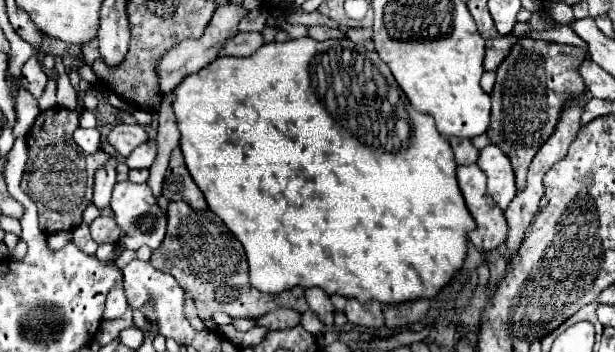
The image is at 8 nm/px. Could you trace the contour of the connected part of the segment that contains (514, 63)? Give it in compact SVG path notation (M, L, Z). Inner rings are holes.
M520 38L512 46L508 58L496 70L496 84L492 98L492 120L486 130L490 142L498 146L510 160L516 176L516 188L526 188L528 166L538 148L554 134L556 124L570 100L584 96L586 86L578 74L578 64L584 58L584 50L570 48L566 44Z

